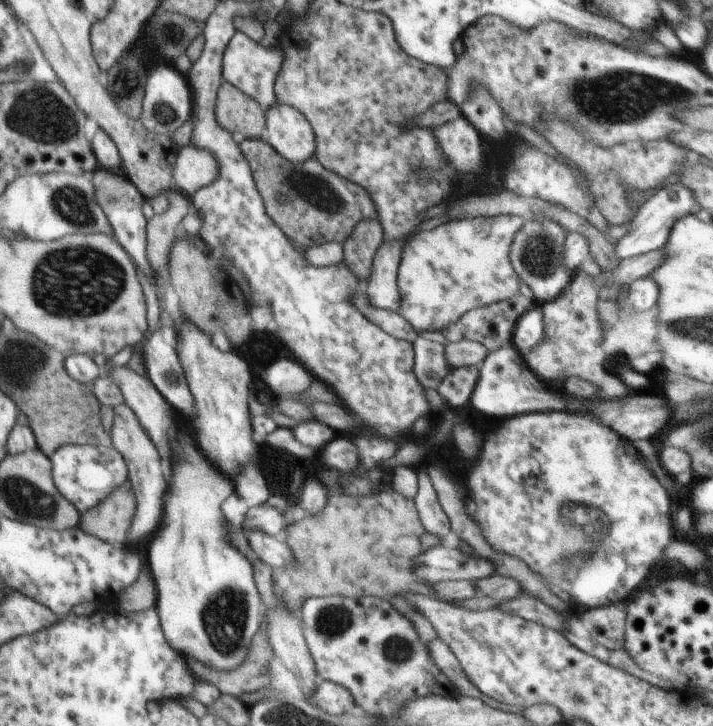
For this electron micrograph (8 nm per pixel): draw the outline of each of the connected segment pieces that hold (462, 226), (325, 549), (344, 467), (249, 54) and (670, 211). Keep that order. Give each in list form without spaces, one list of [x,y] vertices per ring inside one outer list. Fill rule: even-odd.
[[[518,215],[480,216],[470,218],[470,222],[458,220],[454,224],[444,224],[410,240],[403,249],[397,270],[397,287],[401,298],[397,313],[410,322],[419,336],[422,332],[444,331],[449,325],[460,321],[463,314],[520,294],[520,277],[513,268],[509,250],[524,222],[526,220]]]
[[[392,490],[392,492],[387,493],[378,493],[377,495],[370,495],[367,497],[351,497],[350,495],[344,495],[338,491],[329,491],[330,496],[327,498],[328,504],[316,512],[315,515],[310,516],[300,516],[296,524],[292,524],[286,532],[286,544],[290,546],[292,554],[294,554],[294,560],[291,565],[285,567],[276,567],[272,570],[273,572],[273,589],[275,594],[281,599],[281,602],[289,609],[291,613],[296,612],[300,614],[301,606],[300,599],[304,598],[305,602],[312,597],[329,597],[338,595],[341,597],[352,597],[358,598],[360,596],[369,596],[369,597],[378,597],[381,599],[389,600],[392,597],[402,595],[403,593],[413,593],[414,595],[424,595],[427,597],[432,597],[435,592],[433,591],[432,583],[426,582],[424,579],[420,578],[417,574],[414,574],[412,570],[415,568],[415,559],[418,559],[425,551],[422,548],[420,543],[420,538],[424,536],[424,533],[427,532],[425,526],[422,524],[421,517],[417,512],[417,505],[415,501],[408,500],[405,496],[402,496],[401,493],[397,493]]]
[[[336,438],[334,442],[320,449],[318,456],[324,460],[326,468],[340,473],[352,473],[361,466],[358,447],[346,438]]]
[[[236,30],[228,44],[228,50],[225,51],[225,79],[227,83],[233,84],[243,93],[253,97],[266,110],[277,102],[276,80],[282,63],[284,56],[281,49],[269,50],[246,36],[246,33]]]
[[[680,181],[667,184],[655,192],[646,202],[640,206],[638,220],[634,220],[630,234],[622,238],[616,246],[616,256],[621,260],[636,255],[641,255],[650,250],[656,250],[668,242],[673,224],[679,221],[682,216],[692,212],[692,206],[696,204],[696,197],[691,188],[684,186]]]

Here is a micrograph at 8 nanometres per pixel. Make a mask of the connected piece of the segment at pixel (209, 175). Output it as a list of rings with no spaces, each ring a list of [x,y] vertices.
[[[192,143],[184,145],[177,158],[175,179],[181,191],[188,197],[207,187],[219,177],[217,156],[209,150],[202,150]]]

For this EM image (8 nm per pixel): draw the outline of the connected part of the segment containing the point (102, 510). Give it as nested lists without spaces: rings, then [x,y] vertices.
[[[126,486],[118,487],[104,502],[83,515],[82,526],[112,544],[126,540],[136,512],[136,496]]]

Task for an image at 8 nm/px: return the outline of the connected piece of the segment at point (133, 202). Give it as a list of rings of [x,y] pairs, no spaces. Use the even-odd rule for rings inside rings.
[[[100,167],[92,174],[93,183],[97,188],[97,201],[103,206],[105,213],[109,216],[110,224],[113,227],[115,239],[128,250],[129,256],[136,262],[137,268],[140,270],[142,278],[148,276],[148,286],[150,286],[150,276],[152,276],[151,264],[147,257],[147,218],[143,215],[142,205],[143,196],[141,192],[132,184],[122,172],[110,170],[110,168]]]

